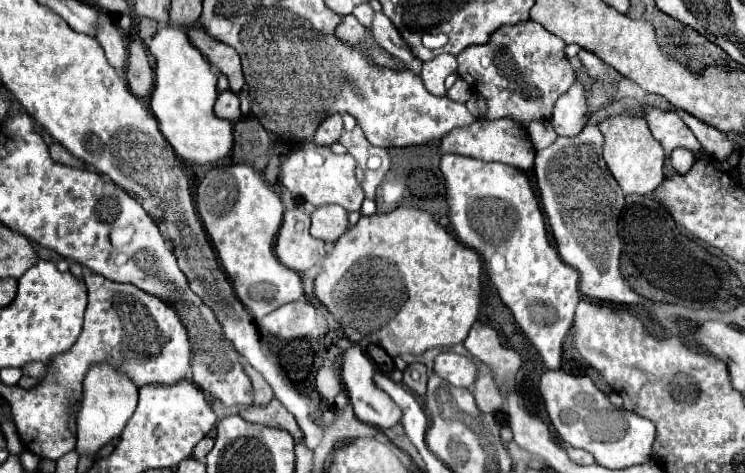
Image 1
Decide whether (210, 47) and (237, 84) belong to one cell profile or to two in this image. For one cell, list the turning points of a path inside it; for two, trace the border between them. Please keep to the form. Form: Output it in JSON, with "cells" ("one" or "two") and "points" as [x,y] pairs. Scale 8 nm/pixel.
{"cells":"one","points":[[228,65]]}

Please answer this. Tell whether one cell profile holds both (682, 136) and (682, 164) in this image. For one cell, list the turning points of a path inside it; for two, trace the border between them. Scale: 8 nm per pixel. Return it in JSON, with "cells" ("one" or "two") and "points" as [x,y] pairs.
{"cells":"two","points":[[670,155],[674,149],[684,148],[685,150],[692,151],[692,153],[697,157],[697,159]]}

